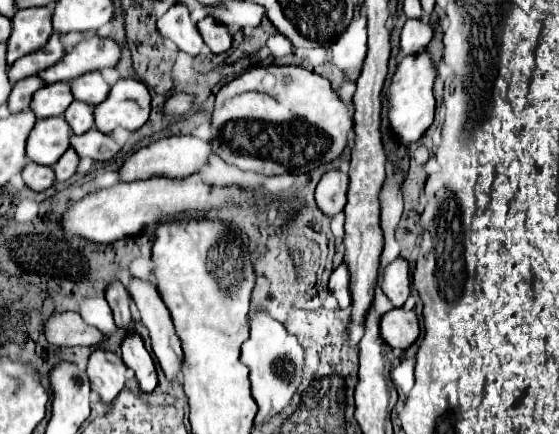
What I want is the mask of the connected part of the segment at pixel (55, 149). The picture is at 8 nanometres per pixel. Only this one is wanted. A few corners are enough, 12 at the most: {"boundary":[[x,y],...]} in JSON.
{"boundary":[[65,117],[37,119],[27,157],[55,165],[73,131]]}

